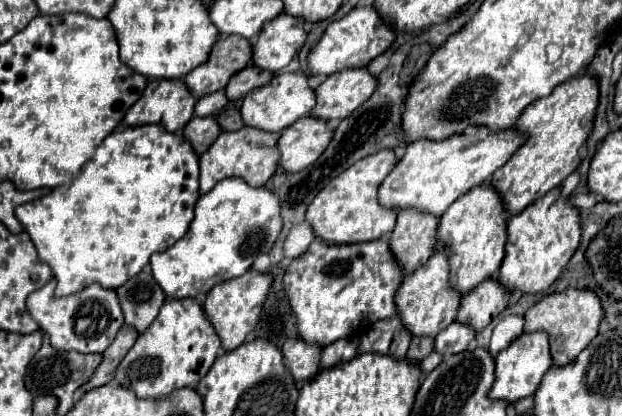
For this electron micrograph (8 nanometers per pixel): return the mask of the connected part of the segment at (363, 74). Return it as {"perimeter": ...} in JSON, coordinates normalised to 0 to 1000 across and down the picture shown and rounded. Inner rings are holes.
{"perimeter":[[[555,163],[551,173],[539,173],[510,212],[510,255],[500,264],[500,279],[519,288],[551,288],[584,245],[590,245],[606,212],[606,188],[590,163]]]}

